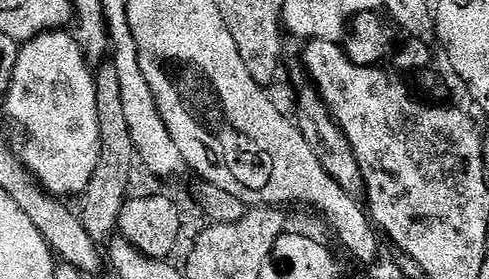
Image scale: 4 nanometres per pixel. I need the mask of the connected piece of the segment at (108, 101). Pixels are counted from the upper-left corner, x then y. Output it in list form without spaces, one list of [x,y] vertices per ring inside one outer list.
[[[103,61],[98,64],[93,74],[97,93],[97,121],[101,129],[101,157],[89,185],[83,190],[81,196],[83,204],[77,207],[77,214],[83,223],[85,233],[95,244],[103,245],[116,234],[121,209],[127,204],[129,198],[127,190],[131,187],[131,166],[137,163],[137,152],[133,137],[129,133],[129,121],[125,121],[117,65]]]

